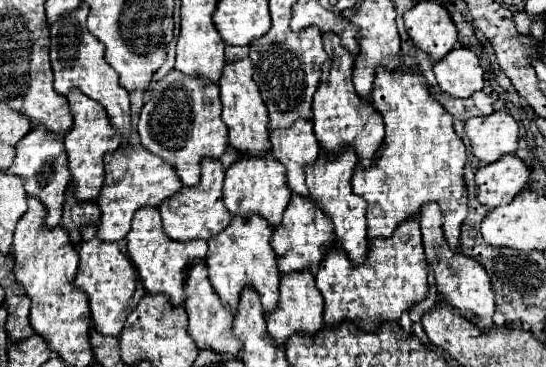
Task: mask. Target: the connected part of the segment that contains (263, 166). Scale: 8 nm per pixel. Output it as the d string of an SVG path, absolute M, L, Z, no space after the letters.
M266 154L262 158L238 158L228 170L224 178L224 190L222 190L224 206L232 216L252 216L258 214L272 228L278 228L282 222L282 214L286 210L286 204L290 200L290 190L286 188L286 176L282 164L278 164L272 154Z

